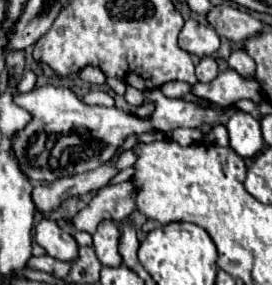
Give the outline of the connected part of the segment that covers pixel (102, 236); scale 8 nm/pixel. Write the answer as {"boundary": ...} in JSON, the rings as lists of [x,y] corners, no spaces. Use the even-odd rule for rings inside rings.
{"boundary":[[[103,221],[93,235],[93,249],[97,253],[97,259],[107,267],[123,265],[123,259],[119,255],[119,237],[119,227],[113,221]]]}

